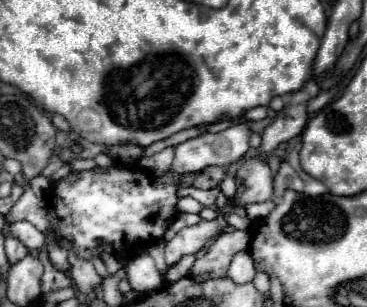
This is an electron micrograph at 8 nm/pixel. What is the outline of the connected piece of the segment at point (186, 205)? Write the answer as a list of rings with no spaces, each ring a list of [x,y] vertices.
[[[184,197],[184,199],[180,199],[176,203],[176,209],[182,211],[182,213],[198,213],[202,209],[202,205],[196,199],[192,199],[192,197]]]

